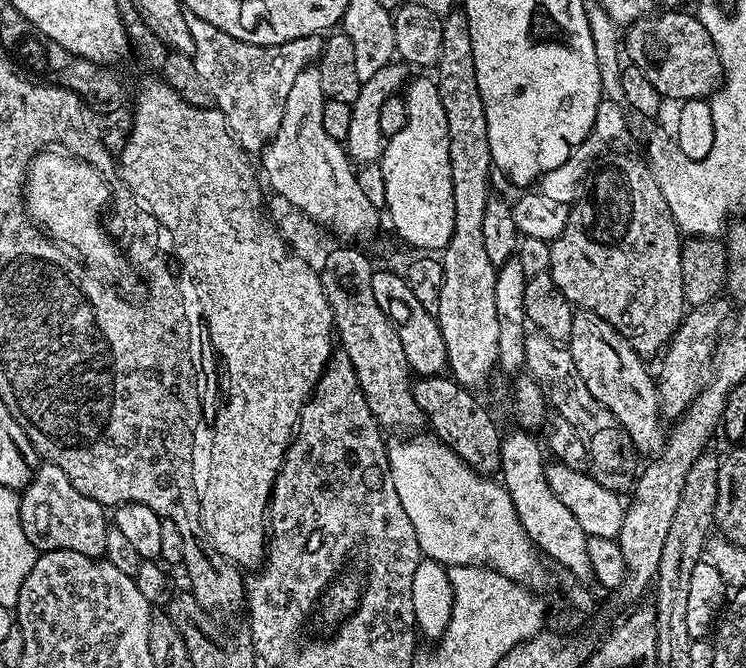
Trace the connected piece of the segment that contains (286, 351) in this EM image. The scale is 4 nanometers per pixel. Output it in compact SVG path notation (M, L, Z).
M156 78L152 80L140 93L136 96L136 109L132 112L132 129L128 132L128 141L124 144L124 149L120 152L120 174L118 174L119 179L123 181L126 186L130 188L132 194L137 200L143 202L146 207L156 216L157 225L166 233L168 231L168 236L172 239L172 248L176 251L176 256L180 259L180 264L182 267L188 271L188 276L192 280L196 280L196 296L200 299L200 308L204 311L204 320L208 323L208 334L206 332L207 339L212 339L212 344L216 347L216 352L220 355L220 360L224 363L224 405L220 408L220 413L216 416L216 428L214 424L214 431L210 436L210 443L212 446L212 461L210 462L210 478L208 479L208 485L204 491L203 496L200 498L200 522L204 525L204 532L208 536L208 543L212 545L215 555L225 556L229 562L239 566L241 569L247 570L247 568L255 569L257 565L263 561L264 553L266 551L266 517L268 515L268 502L272 499L272 483L276 480L276 475L280 473L280 467L284 461L284 456L288 452L288 443L292 440L292 434L296 426L296 421L300 414L300 409L304 407L305 400L312 395L312 389L316 387L316 383L320 380L320 375L324 373L324 367L328 364L328 360L332 357L334 351L334 321L332 319L332 307L330 302L326 298L324 293L324 288L320 284L319 275L306 264L302 258L295 256L289 251L288 244L280 237L279 231L272 224L272 220L268 215L265 204L266 196L265 193L260 193L260 184L256 181L256 176L252 173L252 168L248 165L249 157L246 155L243 148L241 148L240 143L236 141L236 137L232 135L228 130L228 123L226 118L222 113L220 113L219 108L215 106L207 107L196 107L190 102L186 101L176 93L170 85L166 84L163 79Z

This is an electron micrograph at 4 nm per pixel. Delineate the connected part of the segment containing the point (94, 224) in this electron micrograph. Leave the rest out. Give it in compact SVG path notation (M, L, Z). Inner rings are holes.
M45 150L39 153L28 168L28 178L25 181L25 207L29 217L54 240L62 243L69 249L74 248L76 253L87 265L102 266L114 270L124 284L131 282L131 267L127 264L125 255L114 246L101 222L102 212L111 201L111 185L99 173L95 165L87 163L75 155L56 152L60 150Z

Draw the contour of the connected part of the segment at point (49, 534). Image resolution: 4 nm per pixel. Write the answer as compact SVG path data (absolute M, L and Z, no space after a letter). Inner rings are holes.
M41 463L31 482L19 493L19 498L22 530L26 530L26 538L30 538L37 553L65 548L97 558L105 555L106 534L110 527L109 517L108 520L104 517L105 505L94 502L94 498L86 498L58 466Z

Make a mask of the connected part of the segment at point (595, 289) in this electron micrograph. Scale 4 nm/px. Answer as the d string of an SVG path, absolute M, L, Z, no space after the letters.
M612 150L596 160L580 196L569 207L566 226L562 230L562 234L558 234L558 238L551 241L550 266L547 271L554 278L558 290L562 290L562 294L566 294L566 298L572 305L577 309L589 308L594 314L606 318L606 322L610 322L610 326L614 326L614 330L618 330L618 334L622 334L622 338L626 338L630 342L630 346L641 358L649 358L648 356L654 355L656 351L657 355L671 340L686 311L684 291L682 290L682 258L680 257L682 233L680 227L674 222L674 218L670 214L670 206L666 204L662 191L654 182L647 163L639 155L638 157L631 156L630 153L622 151L626 150Z

